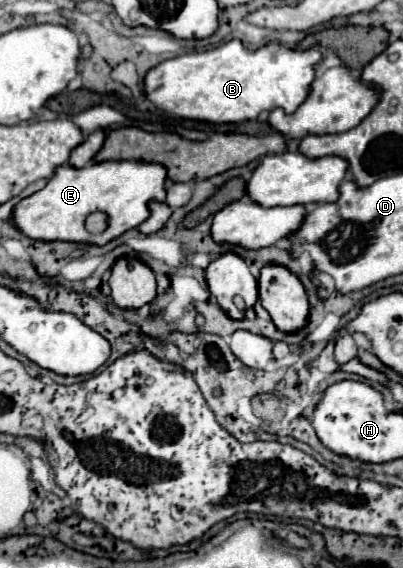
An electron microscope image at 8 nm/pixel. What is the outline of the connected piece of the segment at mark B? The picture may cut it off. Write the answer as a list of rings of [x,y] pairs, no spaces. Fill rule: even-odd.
[[[230,40],[214,50],[192,52],[184,56],[176,56],[172,60],[164,60],[154,66],[144,78],[146,98],[164,112],[170,112],[176,118],[202,120],[212,124],[232,124],[254,120],[264,110],[282,108],[284,112],[294,112],[308,96],[310,84],[314,80],[314,68],[320,62],[320,52],[316,48],[310,50],[294,50],[280,44],[266,44],[260,50],[246,50],[240,40]]]

